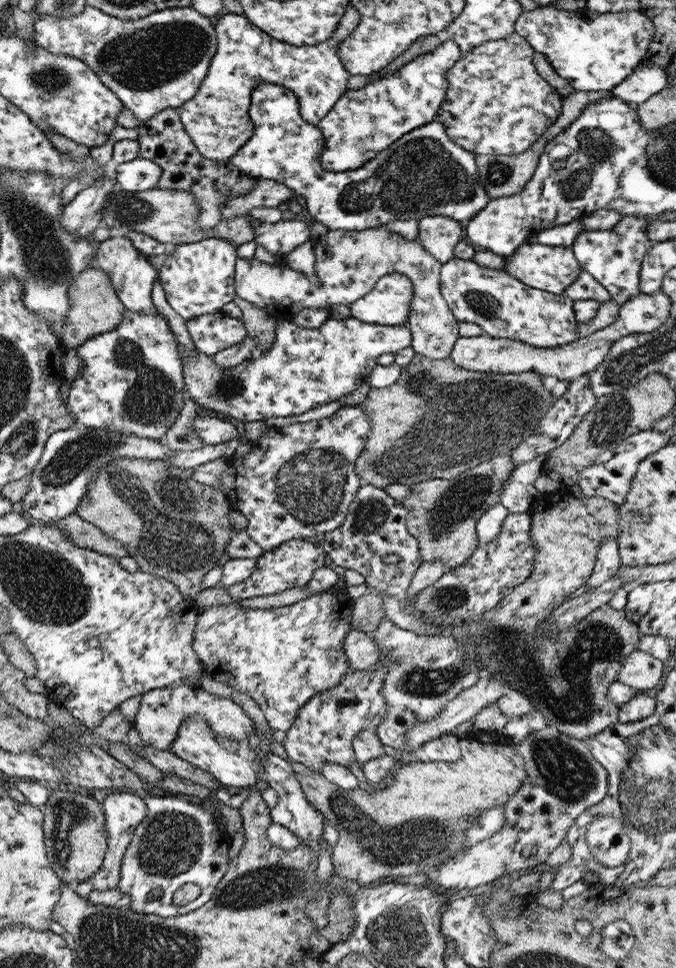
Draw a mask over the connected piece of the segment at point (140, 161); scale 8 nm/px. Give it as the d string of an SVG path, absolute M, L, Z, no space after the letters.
M138 157L116 167L116 178L128 192L140 192L156 187L162 171L154 161Z

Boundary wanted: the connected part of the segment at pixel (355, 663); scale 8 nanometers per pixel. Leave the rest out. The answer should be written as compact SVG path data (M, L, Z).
M351 629L344 638L344 653L352 670L368 670L378 664L371 634Z

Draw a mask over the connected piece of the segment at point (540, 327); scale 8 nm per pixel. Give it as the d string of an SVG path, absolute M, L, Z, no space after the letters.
M454 257L441 263L439 284L442 297L458 322L478 324L491 338L520 340L540 348L558 347L577 339L579 320L568 296L528 286L502 269Z

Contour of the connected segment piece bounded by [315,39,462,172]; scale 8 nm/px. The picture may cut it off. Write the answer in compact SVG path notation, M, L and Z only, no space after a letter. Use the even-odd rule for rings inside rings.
M448 39L432 52L408 61L386 76L372 79L356 91L348 89L332 110L315 124L326 142L320 153L322 168L328 172L357 169L401 136L436 120L448 88L446 72L460 60L461 55L458 44Z

